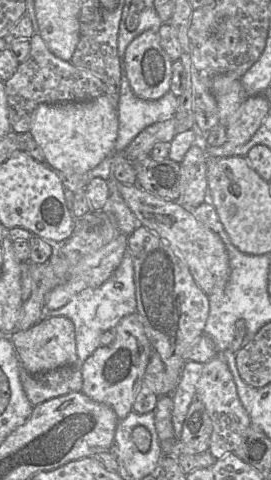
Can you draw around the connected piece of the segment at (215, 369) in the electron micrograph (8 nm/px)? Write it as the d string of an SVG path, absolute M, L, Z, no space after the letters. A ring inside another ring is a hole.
M221 355L215 356L204 364L196 384L196 399L204 404L213 425L208 451L216 459L234 453L242 436L251 427L252 421L240 401L232 373Z

